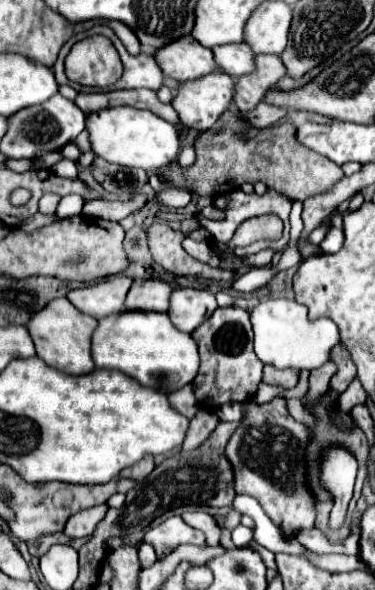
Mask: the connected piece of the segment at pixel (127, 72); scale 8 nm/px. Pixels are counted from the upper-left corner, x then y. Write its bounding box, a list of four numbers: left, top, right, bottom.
[67,26,163,90]

